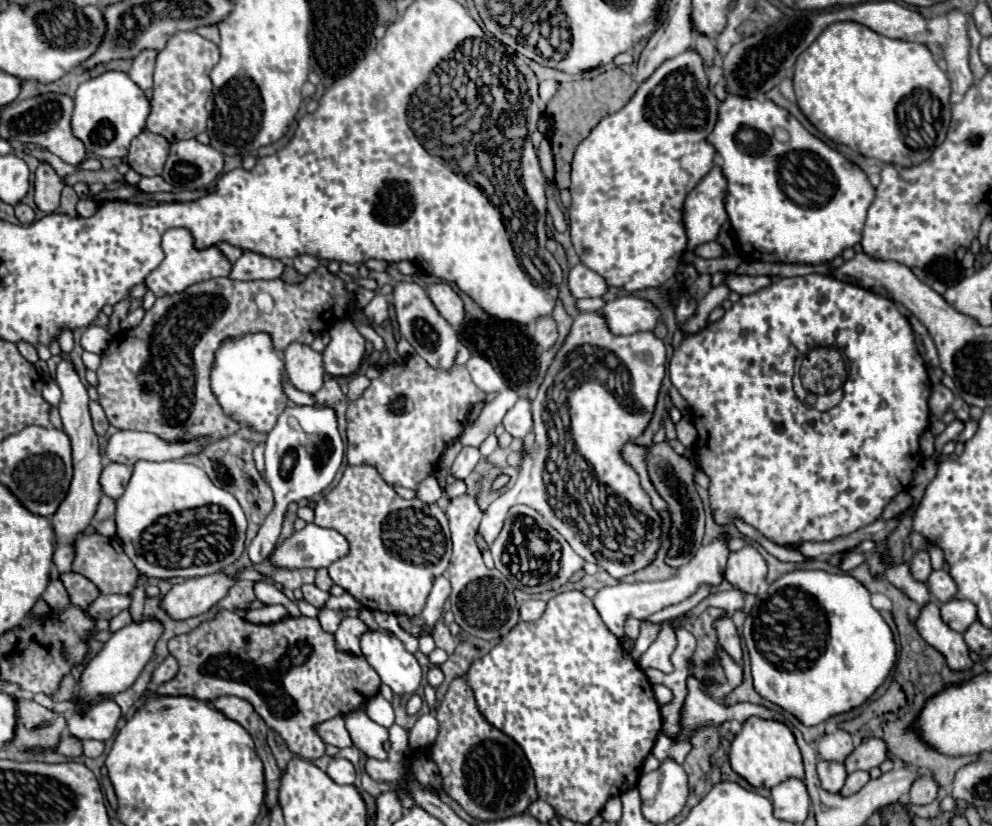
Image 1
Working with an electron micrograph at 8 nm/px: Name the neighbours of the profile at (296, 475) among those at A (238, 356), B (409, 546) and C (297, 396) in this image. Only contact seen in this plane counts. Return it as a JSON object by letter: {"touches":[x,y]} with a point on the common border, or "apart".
{"A":{"touches":[277,418]},"B":{"touches":[333,483]},"C":{"touches":[302,404]}}

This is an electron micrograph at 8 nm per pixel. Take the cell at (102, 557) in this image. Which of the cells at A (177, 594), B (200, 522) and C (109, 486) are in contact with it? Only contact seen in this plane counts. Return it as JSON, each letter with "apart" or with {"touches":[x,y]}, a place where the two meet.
{"A":"apart","B":{"touches":[129,560]},"C":"apart"}

